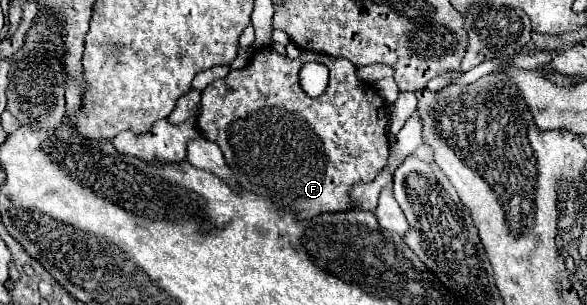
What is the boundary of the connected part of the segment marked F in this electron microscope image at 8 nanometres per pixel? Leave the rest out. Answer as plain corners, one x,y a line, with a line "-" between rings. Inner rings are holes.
263,48
255,52
247,66
231,70
225,80
215,80
203,90
197,126
207,140
219,144
227,164
235,170
245,190
263,194
283,208
295,210
299,218
349,210
349,188
353,184
373,182
385,168
389,156
387,104
377,88
359,80
355,72
357,68
347,58
303,50
299,58
293,60
287,54
277,54
273,48
-
311,60
329,68
329,86
317,98
307,96
299,84
299,68

